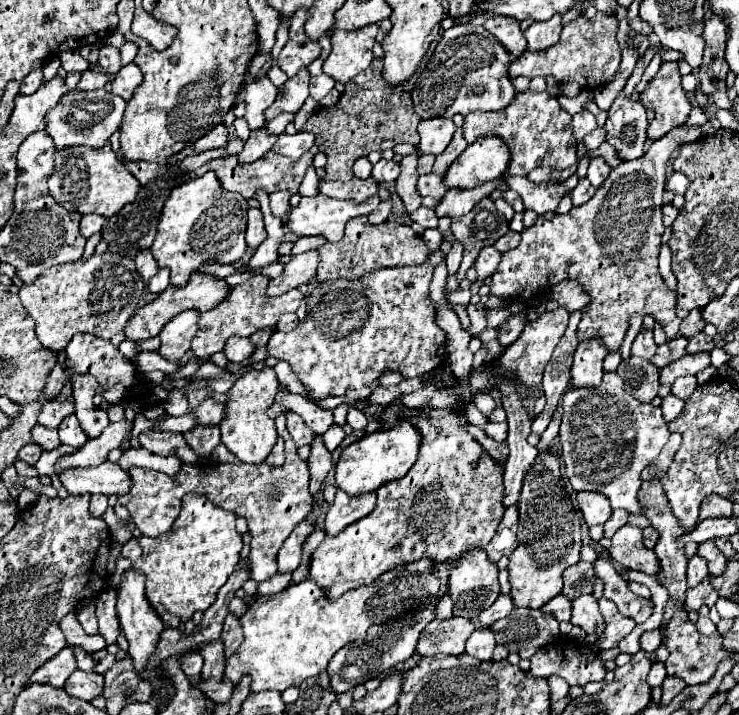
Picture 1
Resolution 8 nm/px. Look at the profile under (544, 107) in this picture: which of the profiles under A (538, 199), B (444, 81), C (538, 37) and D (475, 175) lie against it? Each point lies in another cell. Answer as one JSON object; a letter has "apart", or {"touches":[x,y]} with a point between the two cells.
{"A":{"touches":[516,175]},"B":{"touches":[493,111]},"C":"apart","D":{"touches":[499,139]}}

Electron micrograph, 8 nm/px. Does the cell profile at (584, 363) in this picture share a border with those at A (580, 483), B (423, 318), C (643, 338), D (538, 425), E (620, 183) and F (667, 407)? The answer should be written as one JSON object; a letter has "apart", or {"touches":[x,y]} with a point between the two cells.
{"A":{"touches":[589,386]},"B":"apart","C":"apart","D":{"touches":[571,365]},"E":{"touches":[597,339]},"F":"apart"}

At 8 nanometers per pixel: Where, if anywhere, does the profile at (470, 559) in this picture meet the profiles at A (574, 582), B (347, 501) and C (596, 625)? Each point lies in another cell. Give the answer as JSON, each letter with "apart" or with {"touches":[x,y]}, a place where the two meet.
{"A":"apart","B":"apart","C":"apart"}

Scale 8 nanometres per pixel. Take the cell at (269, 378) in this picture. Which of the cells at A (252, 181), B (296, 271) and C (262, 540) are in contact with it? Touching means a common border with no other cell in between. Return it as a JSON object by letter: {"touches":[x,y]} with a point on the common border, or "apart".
{"A":"apart","B":"apart","C":{"touches":[250,463]}}

